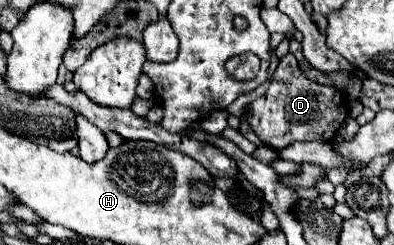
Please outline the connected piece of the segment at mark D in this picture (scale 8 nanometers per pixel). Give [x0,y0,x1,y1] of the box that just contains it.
[250,56,348,150]

